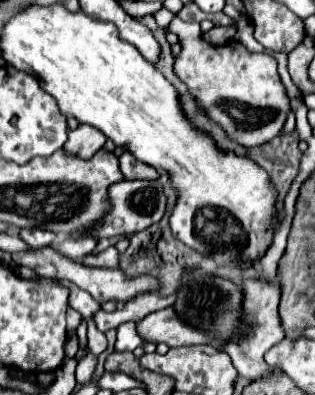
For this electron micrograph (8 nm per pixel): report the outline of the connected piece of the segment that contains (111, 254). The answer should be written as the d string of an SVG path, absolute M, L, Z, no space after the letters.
M110 246L104 252L98 252L96 258L94 258L94 254L88 254L82 258L82 264L92 266L92 268L116 268L118 266L118 250L114 246Z

